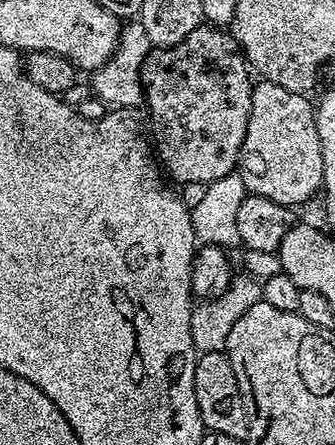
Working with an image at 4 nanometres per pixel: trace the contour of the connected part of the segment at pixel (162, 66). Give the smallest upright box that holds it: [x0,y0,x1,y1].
[143,23,254,186]

